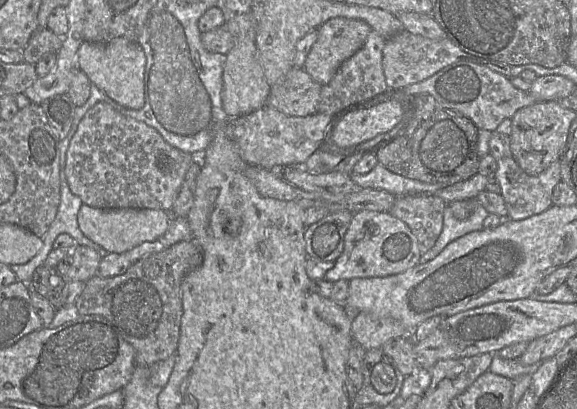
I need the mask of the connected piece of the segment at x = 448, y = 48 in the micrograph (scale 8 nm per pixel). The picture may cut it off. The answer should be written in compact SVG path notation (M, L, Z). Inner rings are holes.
M405 29L387 39L383 48L382 65L387 86L391 88L404 88L409 85L422 82L445 67L467 59L473 63L488 67L490 70L500 73L506 77L511 76L511 66L497 60L487 60L476 57L462 51L448 37L435 40L413 34Z

